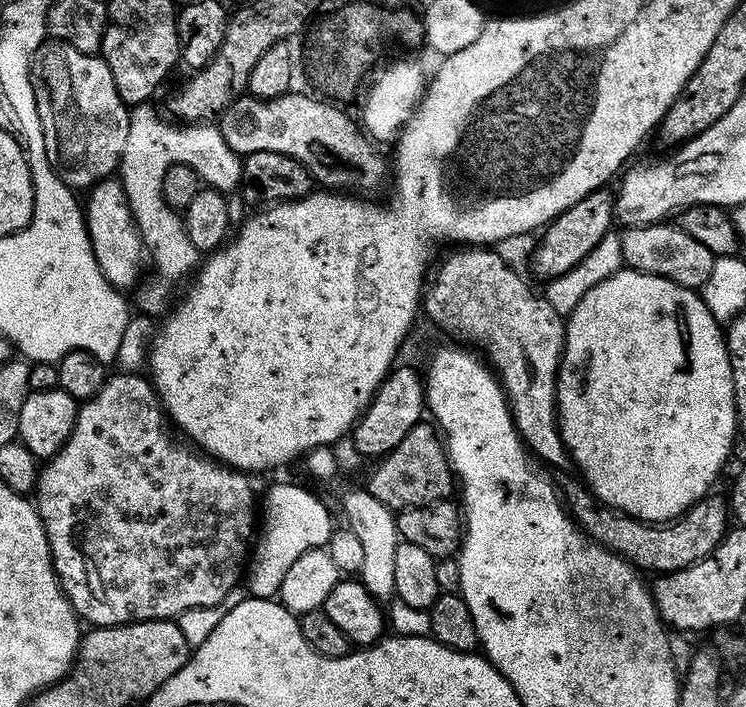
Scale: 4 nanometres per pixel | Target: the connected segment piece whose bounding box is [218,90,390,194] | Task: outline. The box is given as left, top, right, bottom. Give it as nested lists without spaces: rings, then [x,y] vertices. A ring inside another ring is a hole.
[[[293,90],[273,100],[241,94],[220,113],[218,127],[226,146],[242,158],[255,152],[286,154],[297,160],[321,189],[372,194],[368,192],[378,191],[383,184],[385,187],[390,168],[385,157],[383,160],[376,153],[377,145],[352,120],[332,105]]]

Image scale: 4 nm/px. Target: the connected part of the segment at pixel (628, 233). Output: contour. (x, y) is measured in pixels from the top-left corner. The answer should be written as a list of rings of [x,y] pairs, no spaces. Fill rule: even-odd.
[[[647,223],[622,232],[620,245],[624,255],[624,264],[636,272],[670,278],[687,288],[703,289],[706,278],[710,278],[710,270],[716,261],[710,249],[702,246],[698,238],[690,238],[690,234],[683,232],[675,223]]]

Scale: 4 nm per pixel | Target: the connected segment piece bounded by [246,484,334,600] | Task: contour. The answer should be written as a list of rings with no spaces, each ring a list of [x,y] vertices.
[[[276,484],[269,490],[268,501],[262,504],[262,524],[263,520],[264,533],[259,533],[246,564],[246,592],[258,600],[271,600],[279,593],[286,570],[294,566],[294,558],[311,548],[325,547],[334,524],[327,506],[296,484]]]

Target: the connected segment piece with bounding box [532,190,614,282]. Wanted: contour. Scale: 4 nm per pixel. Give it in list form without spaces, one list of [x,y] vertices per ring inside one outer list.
[[[608,190],[591,192],[586,194],[586,198],[574,202],[574,206],[570,206],[543,229],[544,237],[532,256],[533,274],[541,276],[541,281],[547,282],[576,266],[582,258],[586,258],[586,254],[590,254],[590,250],[594,250],[594,246],[598,246],[598,242],[602,242],[604,236],[613,231],[612,212],[614,213],[614,196]]]

